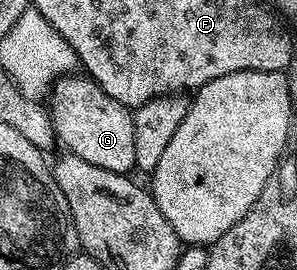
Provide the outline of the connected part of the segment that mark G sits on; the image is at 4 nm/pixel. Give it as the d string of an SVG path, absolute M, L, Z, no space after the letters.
M85 74L62 76L55 81L48 97L50 117L54 120L54 135L66 152L92 162L104 170L129 173L136 162L134 113L116 98L108 98L97 82Z

